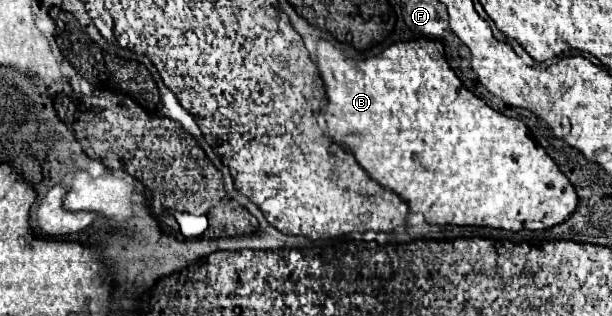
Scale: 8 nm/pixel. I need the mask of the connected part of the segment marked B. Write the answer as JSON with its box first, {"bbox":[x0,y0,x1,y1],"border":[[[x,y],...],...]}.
{"bbox":[317,38,577,232],"border":[[[417,38],[417,40],[411,40],[411,42],[399,42],[399,44],[389,46],[383,54],[367,58],[367,60],[351,60],[351,58],[347,58],[345,52],[337,50],[327,40],[319,40],[319,46],[317,46],[317,68],[319,68],[319,74],[321,74],[323,82],[325,82],[325,92],[327,92],[325,118],[327,118],[327,126],[329,126],[329,136],[335,142],[339,142],[341,146],[345,146],[349,152],[353,152],[357,162],[365,168],[365,172],[375,182],[379,182],[383,188],[393,190],[403,200],[407,200],[409,206],[411,206],[411,212],[421,212],[429,224],[491,226],[491,228],[503,228],[503,230],[513,230],[513,232],[517,232],[521,228],[527,228],[527,230],[547,230],[547,228],[553,228],[553,226],[569,220],[569,216],[575,212],[575,208],[577,208],[575,188],[569,182],[569,178],[561,172],[561,168],[555,164],[555,160],[545,152],[545,148],[537,146],[529,138],[529,130],[527,130],[527,126],[521,120],[507,118],[507,116],[495,112],[493,108],[489,108],[483,100],[473,96],[461,84],[461,80],[449,68],[449,64],[447,64],[447,60],[443,56],[443,44],[439,40]]]}

